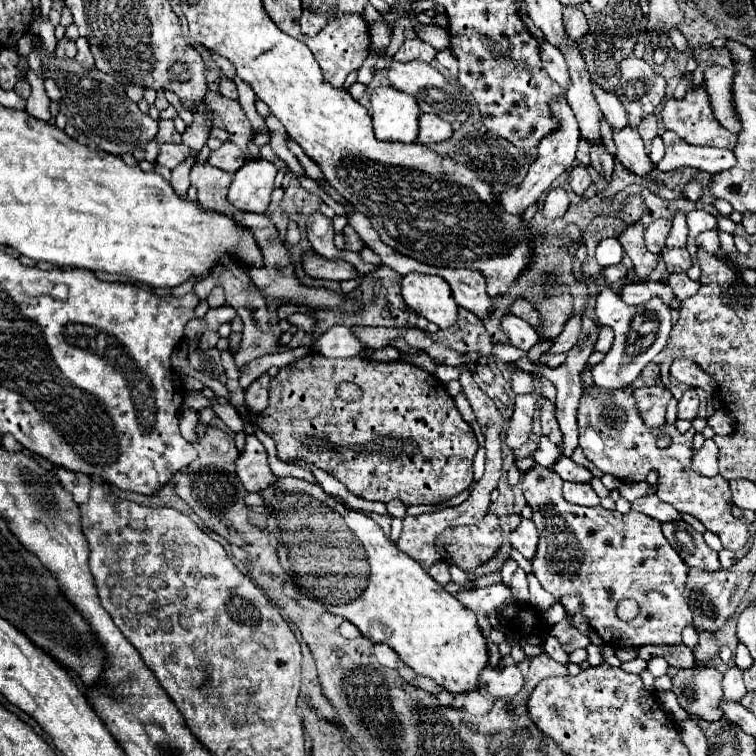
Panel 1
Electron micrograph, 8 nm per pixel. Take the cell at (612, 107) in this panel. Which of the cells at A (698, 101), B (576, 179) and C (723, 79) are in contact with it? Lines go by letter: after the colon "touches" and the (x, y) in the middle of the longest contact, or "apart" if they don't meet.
A: apart
B: apart
C: apart

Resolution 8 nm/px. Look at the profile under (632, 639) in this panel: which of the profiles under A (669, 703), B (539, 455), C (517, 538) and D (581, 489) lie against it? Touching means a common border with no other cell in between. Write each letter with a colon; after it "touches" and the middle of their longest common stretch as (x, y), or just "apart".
A: apart
B: touches (543, 466)
C: touches (538, 538)
D: touches (573, 502)

